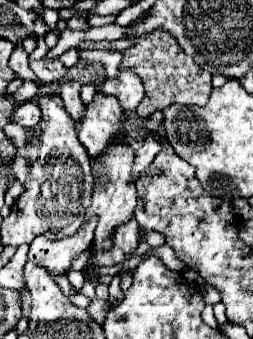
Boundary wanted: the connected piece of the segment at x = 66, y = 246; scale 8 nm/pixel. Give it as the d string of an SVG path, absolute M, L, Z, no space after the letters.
M96 220L86 222L74 236L64 240L48 240L44 236L38 236L30 244L28 260L36 262L36 266L44 268L52 276L64 276L70 272L74 258L92 246L94 230Z

